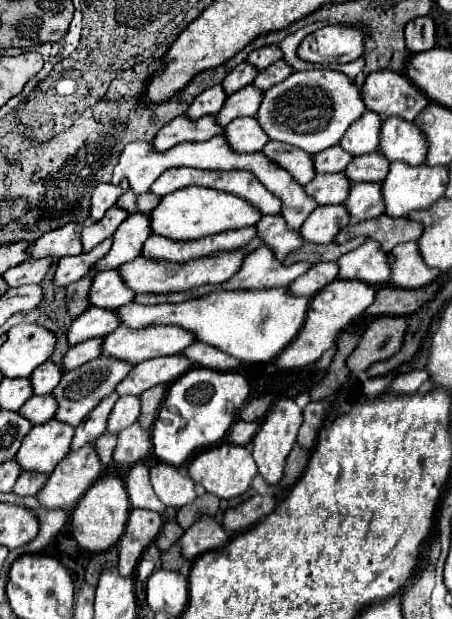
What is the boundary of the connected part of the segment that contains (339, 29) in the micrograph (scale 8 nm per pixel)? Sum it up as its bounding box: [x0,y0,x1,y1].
[297,25,365,67]

